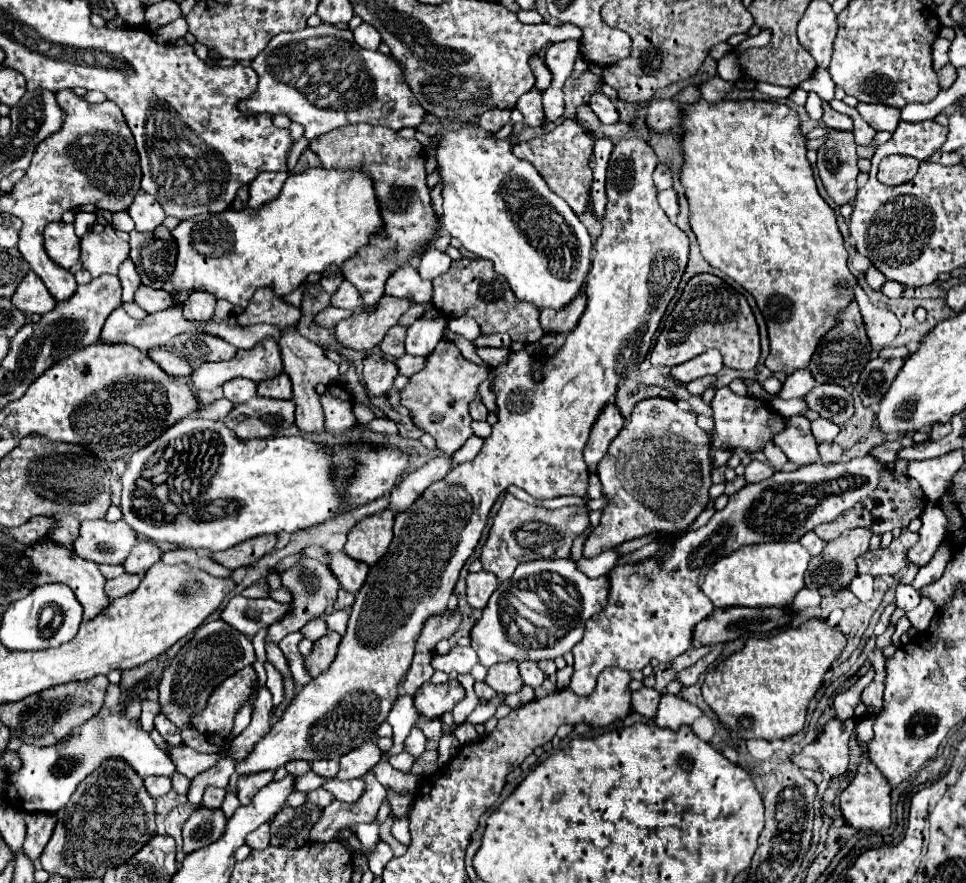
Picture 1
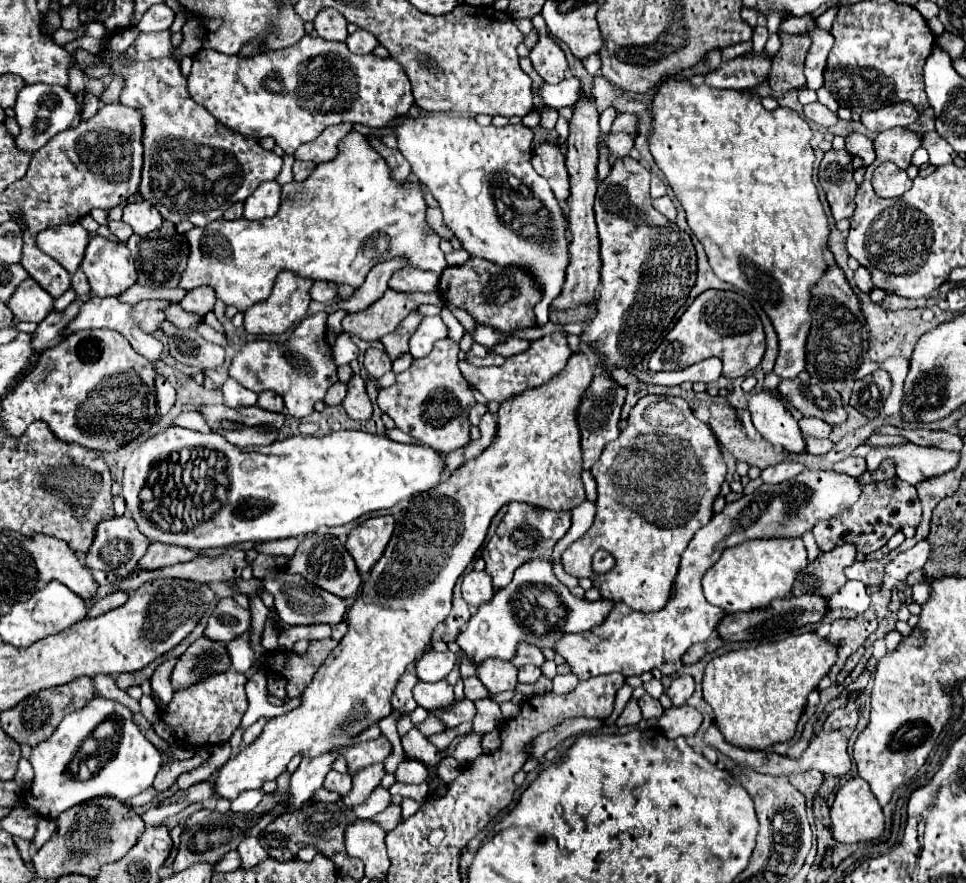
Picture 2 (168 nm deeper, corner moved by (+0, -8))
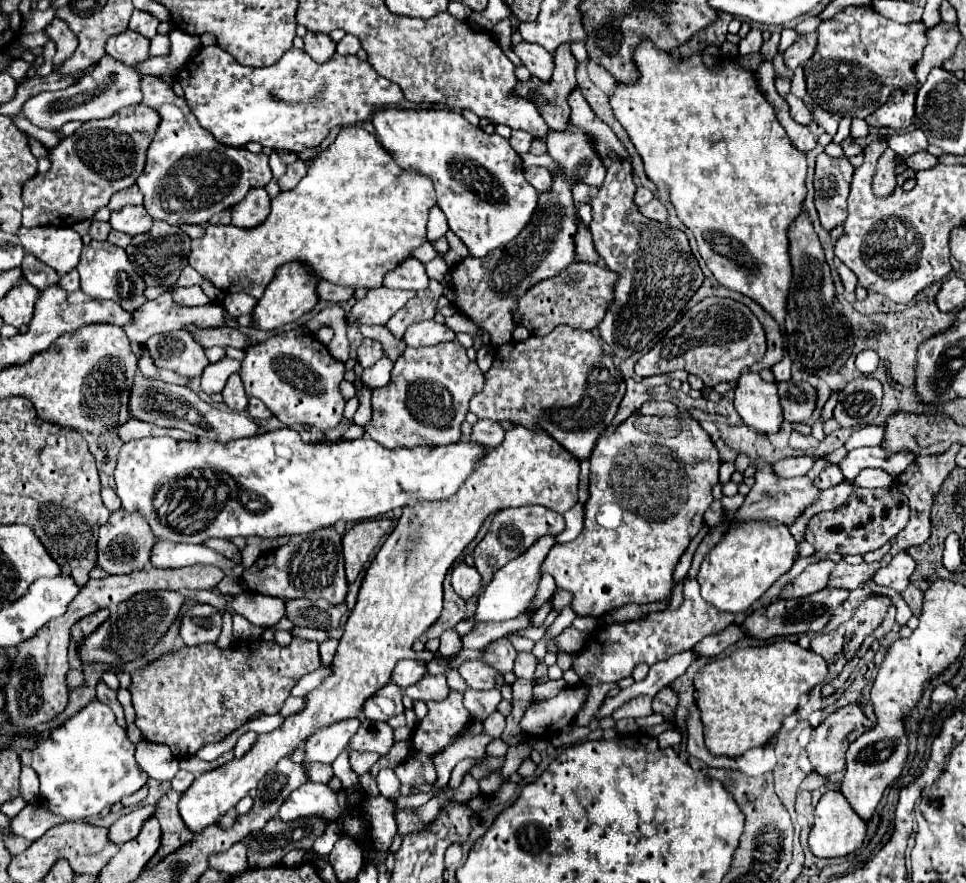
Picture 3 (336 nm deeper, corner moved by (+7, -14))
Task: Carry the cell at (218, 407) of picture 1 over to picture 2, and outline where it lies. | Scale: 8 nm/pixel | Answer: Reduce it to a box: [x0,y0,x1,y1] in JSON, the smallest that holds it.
[171,412,209,432]

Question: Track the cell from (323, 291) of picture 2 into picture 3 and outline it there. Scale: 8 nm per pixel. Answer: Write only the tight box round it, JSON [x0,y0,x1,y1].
[316,282,354,302]

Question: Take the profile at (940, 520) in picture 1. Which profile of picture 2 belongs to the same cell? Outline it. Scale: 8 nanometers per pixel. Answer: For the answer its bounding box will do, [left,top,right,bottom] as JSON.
[885,542,929,580]

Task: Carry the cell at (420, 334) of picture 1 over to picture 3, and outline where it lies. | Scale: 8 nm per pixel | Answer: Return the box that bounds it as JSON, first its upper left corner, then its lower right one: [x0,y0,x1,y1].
[404,320,456,348]

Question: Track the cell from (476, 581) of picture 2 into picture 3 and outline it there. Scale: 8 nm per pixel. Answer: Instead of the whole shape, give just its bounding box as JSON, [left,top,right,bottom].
[452,562,482,600]

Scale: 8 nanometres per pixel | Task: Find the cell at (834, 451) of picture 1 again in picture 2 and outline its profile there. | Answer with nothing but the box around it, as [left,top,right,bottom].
[805,436,833,454]

